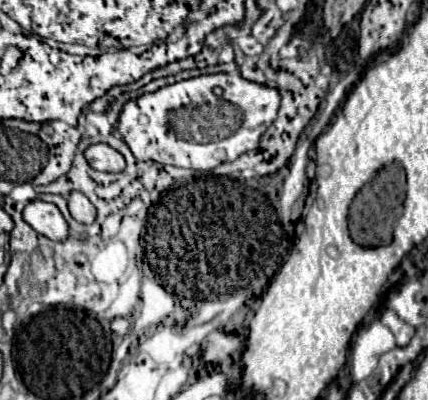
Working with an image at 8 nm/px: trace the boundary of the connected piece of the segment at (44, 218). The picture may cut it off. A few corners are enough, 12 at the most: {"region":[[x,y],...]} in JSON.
{"region":[[29,202],[23,220],[49,240],[69,236],[63,214],[55,204]]}

